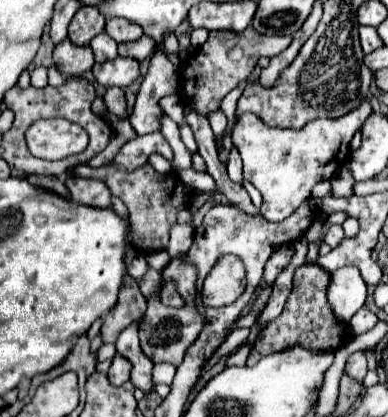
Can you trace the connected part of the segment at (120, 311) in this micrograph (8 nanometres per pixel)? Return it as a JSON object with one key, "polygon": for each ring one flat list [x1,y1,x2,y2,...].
{"polygon":[[127,275,125,277,125,289,119,293,119,301,113,307,113,313,109,313,101,325,101,339,103,343,115,343,119,333,129,327,135,321,141,321,147,309,147,299,141,295,139,285]]}

